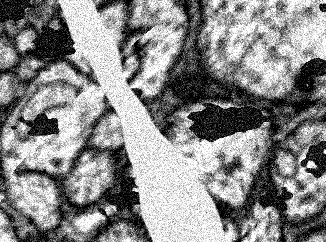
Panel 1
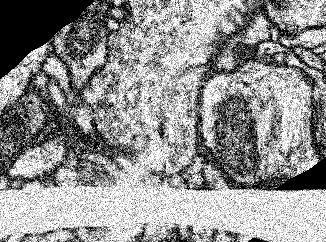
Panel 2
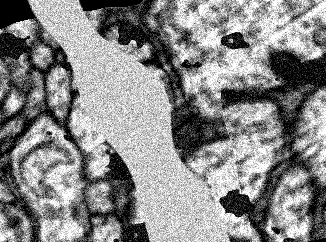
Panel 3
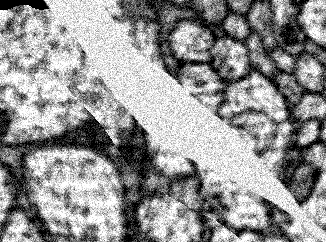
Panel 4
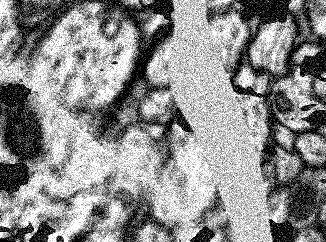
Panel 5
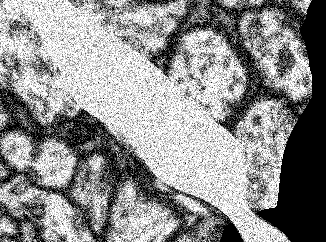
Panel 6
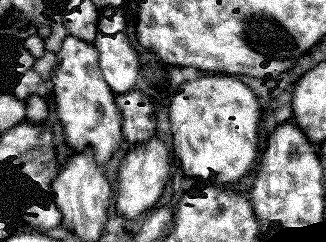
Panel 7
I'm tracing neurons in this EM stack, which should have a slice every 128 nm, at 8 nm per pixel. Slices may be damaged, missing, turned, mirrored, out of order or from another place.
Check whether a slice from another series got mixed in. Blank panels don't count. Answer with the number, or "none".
2

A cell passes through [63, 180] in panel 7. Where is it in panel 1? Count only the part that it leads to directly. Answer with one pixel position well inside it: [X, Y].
[34, 193]

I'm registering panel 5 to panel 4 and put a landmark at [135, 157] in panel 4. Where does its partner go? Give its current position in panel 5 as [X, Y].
[103, 128]

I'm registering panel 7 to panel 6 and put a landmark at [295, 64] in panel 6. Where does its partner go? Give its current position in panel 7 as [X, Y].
[290, 219]

